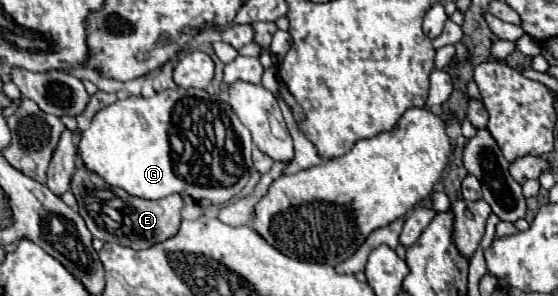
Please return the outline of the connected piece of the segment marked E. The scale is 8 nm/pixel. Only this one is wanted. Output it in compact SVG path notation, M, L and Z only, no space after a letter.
M82 162L76 166L70 190L78 200L80 216L84 218L88 230L94 238L100 238L102 242L116 242L120 246L142 250L150 248L152 244L158 244L160 240L166 240L168 236L174 236L180 228L182 198L178 194L170 194L160 200L142 200L124 192L122 188L106 184Z

